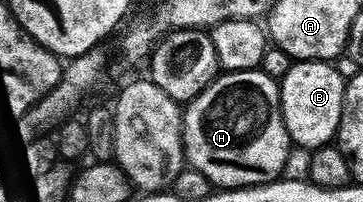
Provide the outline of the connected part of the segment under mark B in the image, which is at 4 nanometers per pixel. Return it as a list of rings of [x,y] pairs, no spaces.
[[[297,60],[290,71],[279,80],[281,88],[281,111],[283,124],[289,133],[290,143],[316,150],[322,144],[329,144],[337,136],[337,119],[343,116],[343,96],[346,80],[341,78],[334,63],[329,60]]]

